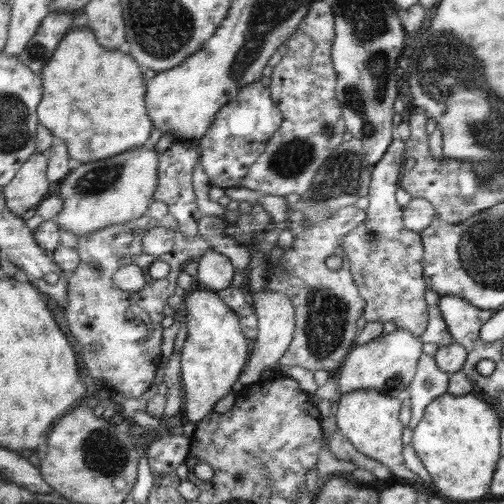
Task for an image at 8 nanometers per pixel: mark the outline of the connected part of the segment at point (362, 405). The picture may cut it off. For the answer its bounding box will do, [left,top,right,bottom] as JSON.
[336,390,424,492]

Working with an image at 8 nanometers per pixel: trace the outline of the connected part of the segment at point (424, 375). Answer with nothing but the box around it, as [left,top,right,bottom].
[407,353,449,430]

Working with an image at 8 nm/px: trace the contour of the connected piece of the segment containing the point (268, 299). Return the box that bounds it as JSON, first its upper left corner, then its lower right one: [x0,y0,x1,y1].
[240,289,295,386]

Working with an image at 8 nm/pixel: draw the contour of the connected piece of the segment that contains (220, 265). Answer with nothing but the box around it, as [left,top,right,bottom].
[194,249,235,291]

